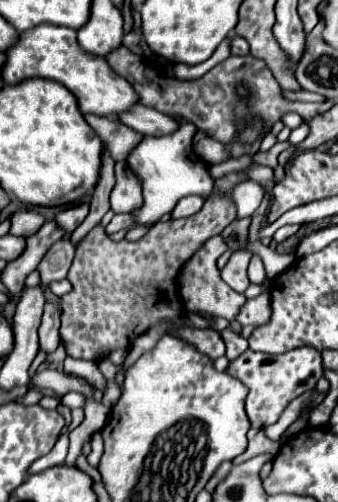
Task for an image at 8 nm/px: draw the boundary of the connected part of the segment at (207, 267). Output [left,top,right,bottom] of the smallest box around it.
[178,235,248,321]

